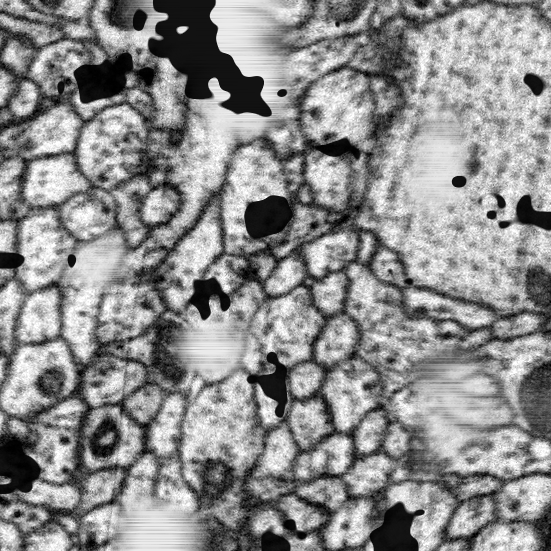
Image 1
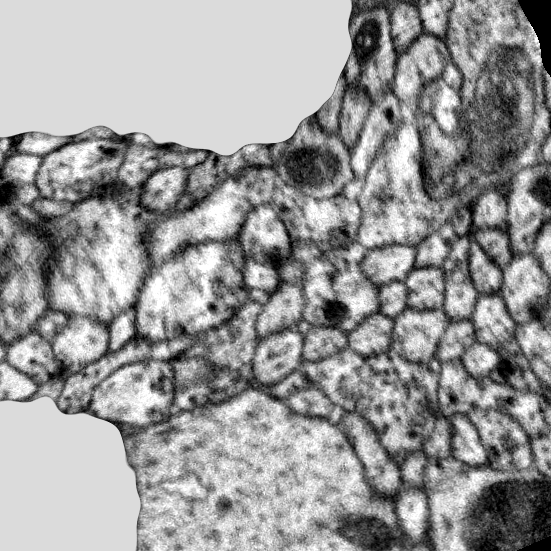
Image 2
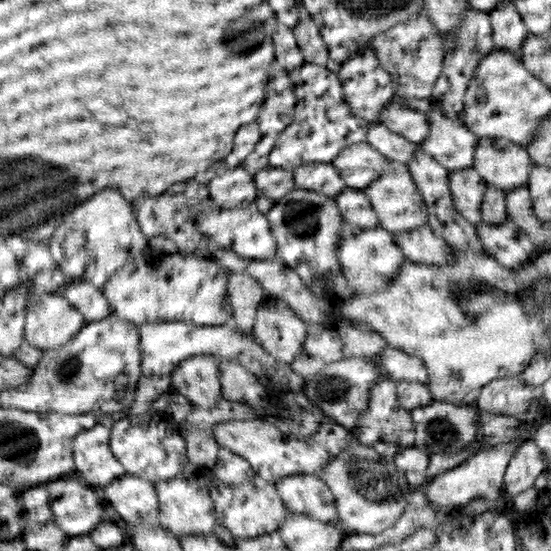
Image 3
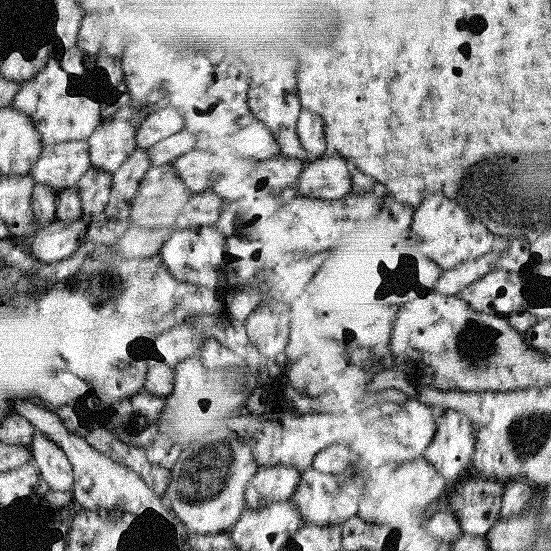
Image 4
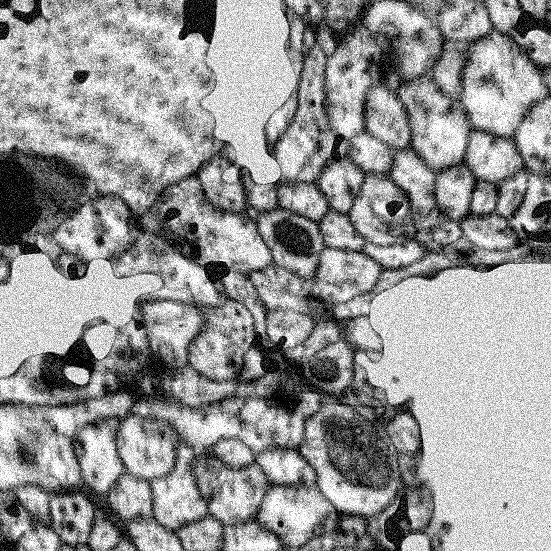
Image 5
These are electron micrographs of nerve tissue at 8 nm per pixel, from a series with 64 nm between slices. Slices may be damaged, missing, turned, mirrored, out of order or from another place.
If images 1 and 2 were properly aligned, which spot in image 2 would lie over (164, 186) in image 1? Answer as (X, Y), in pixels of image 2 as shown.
(144, 192)

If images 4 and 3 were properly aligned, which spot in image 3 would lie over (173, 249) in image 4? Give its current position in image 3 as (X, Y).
(381, 253)

